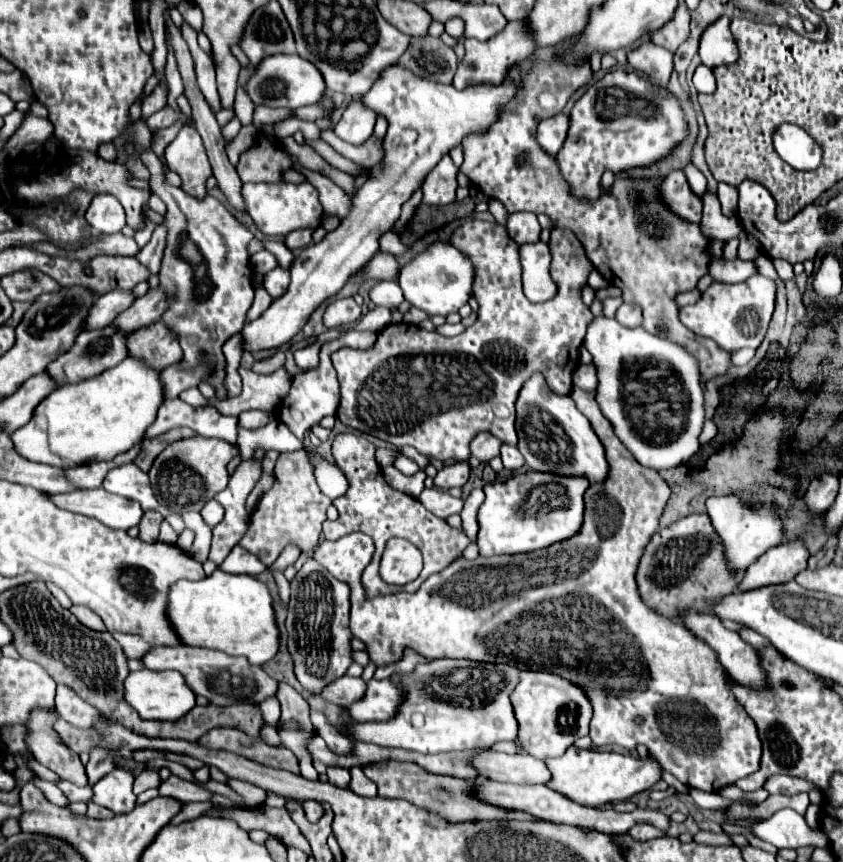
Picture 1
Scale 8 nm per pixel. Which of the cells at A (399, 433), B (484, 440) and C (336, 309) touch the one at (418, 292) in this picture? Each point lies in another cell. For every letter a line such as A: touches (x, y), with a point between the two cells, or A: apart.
A: touches (471, 261)
B: apart
C: apart

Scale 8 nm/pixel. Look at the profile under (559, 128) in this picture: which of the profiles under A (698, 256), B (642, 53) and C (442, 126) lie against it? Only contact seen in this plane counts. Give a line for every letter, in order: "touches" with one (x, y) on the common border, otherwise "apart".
A: touches (537, 140)
B: apart
C: apart

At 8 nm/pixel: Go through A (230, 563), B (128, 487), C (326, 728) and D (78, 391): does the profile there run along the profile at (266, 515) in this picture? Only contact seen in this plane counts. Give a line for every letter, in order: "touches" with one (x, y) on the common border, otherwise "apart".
A: touches (253, 555)
B: apart
C: apart
D: apart

